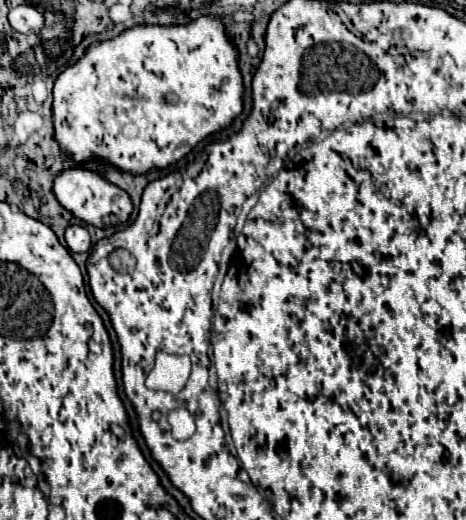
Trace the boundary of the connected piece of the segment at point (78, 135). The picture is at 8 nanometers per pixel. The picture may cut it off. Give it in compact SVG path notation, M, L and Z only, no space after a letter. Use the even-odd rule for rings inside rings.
M199 17L187 25L175 25L175 27L161 27L161 25L139 25L133 29L123 31L121 35L117 35L115 39L91 45L85 55L73 65L67 67L55 81L53 87L53 119L55 119L55 139L59 141L61 149L75 159L77 163L83 163L91 157L99 157L105 159L107 163L119 167L119 169L127 169L134 174L143 174L153 167L163 169L169 163L179 161L183 155L187 155L199 141L203 141L207 135L227 127L241 111L243 111L243 79L237 67L237 49L231 45L229 37L223 31L223 23L217 17ZM173 93L177 95L175 103L167 101L167 95Z

